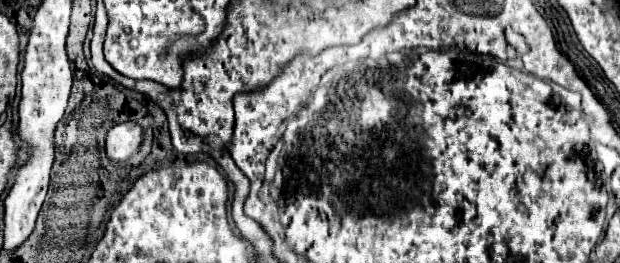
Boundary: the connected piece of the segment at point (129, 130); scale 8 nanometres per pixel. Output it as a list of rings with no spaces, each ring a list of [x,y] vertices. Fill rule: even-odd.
[[[136,122],[116,124],[106,134],[106,156],[112,162],[124,162],[140,148],[142,140],[144,132]]]

